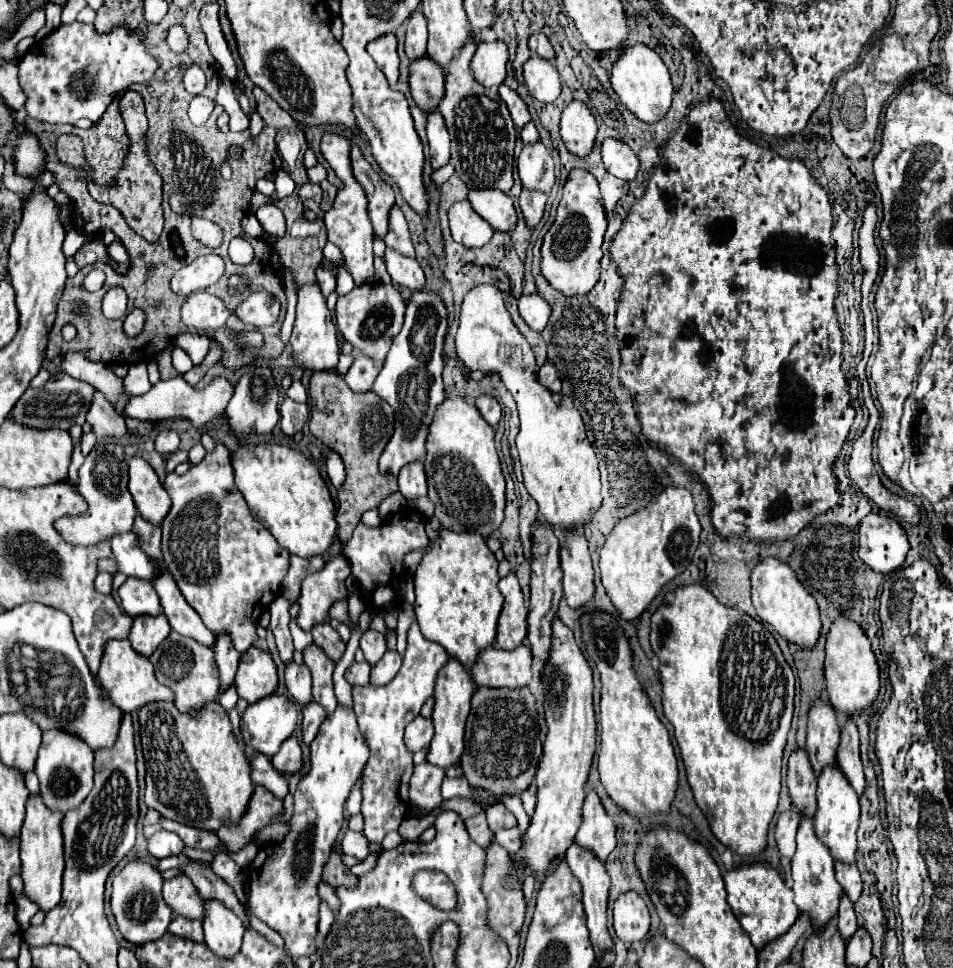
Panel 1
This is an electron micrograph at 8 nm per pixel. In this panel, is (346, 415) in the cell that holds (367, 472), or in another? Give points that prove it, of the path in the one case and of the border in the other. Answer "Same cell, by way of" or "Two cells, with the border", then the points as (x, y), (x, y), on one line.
Same cell, by way of (357, 444)

